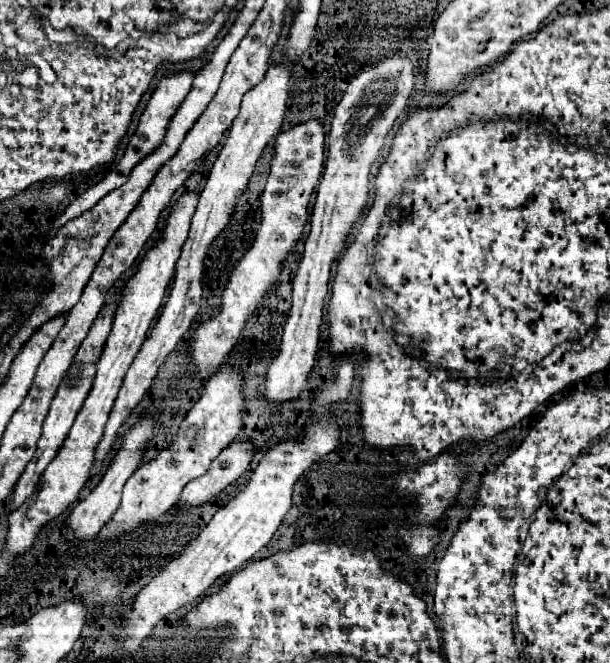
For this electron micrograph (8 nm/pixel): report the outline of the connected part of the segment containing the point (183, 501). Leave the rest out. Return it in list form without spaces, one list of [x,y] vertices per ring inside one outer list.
[[[232,442],[226,446],[220,456],[210,464],[208,472],[200,478],[194,478],[186,484],[176,508],[196,508],[214,498],[230,484],[234,484],[242,472],[246,472],[258,452],[252,442]]]

